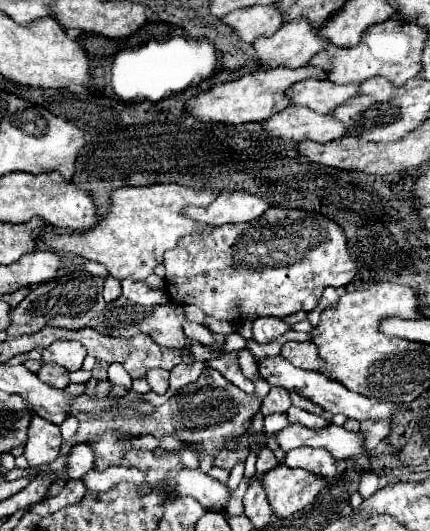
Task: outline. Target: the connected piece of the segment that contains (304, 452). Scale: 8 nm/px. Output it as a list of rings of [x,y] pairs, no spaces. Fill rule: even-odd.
[[[299,446],[299,448],[293,448],[285,454],[285,464],[289,468],[303,468],[313,474],[327,476],[327,478],[333,478],[337,474],[333,462],[335,462],[333,456],[323,448]]]

